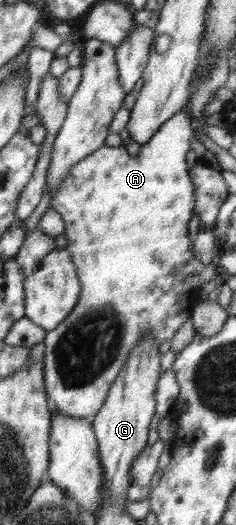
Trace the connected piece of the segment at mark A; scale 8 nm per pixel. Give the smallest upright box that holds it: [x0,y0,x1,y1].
[43,93,220,418]

